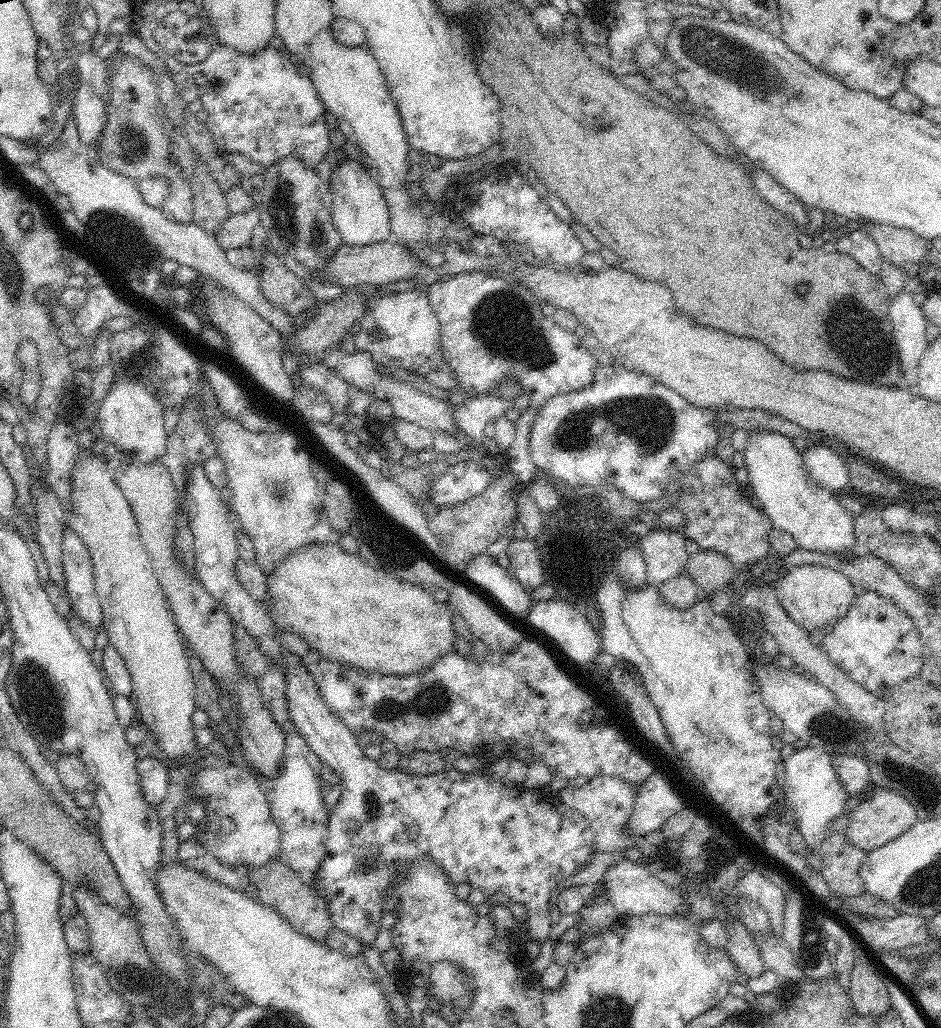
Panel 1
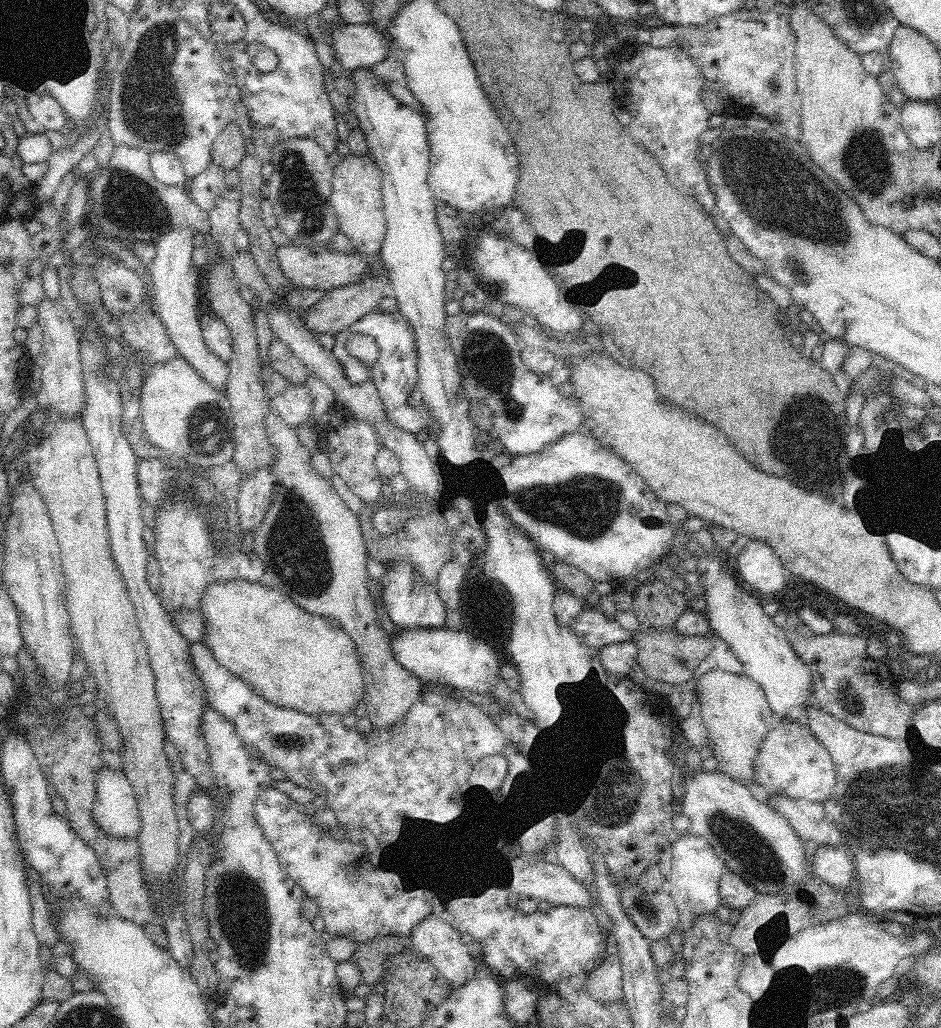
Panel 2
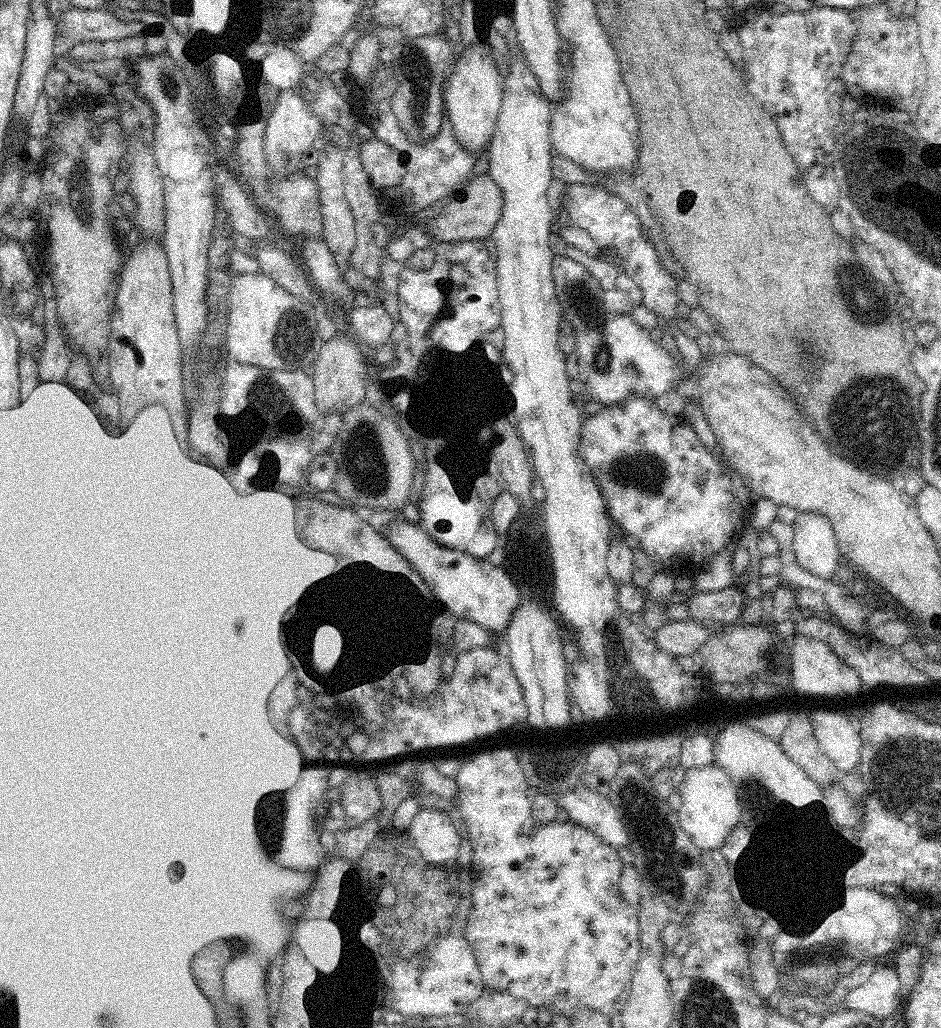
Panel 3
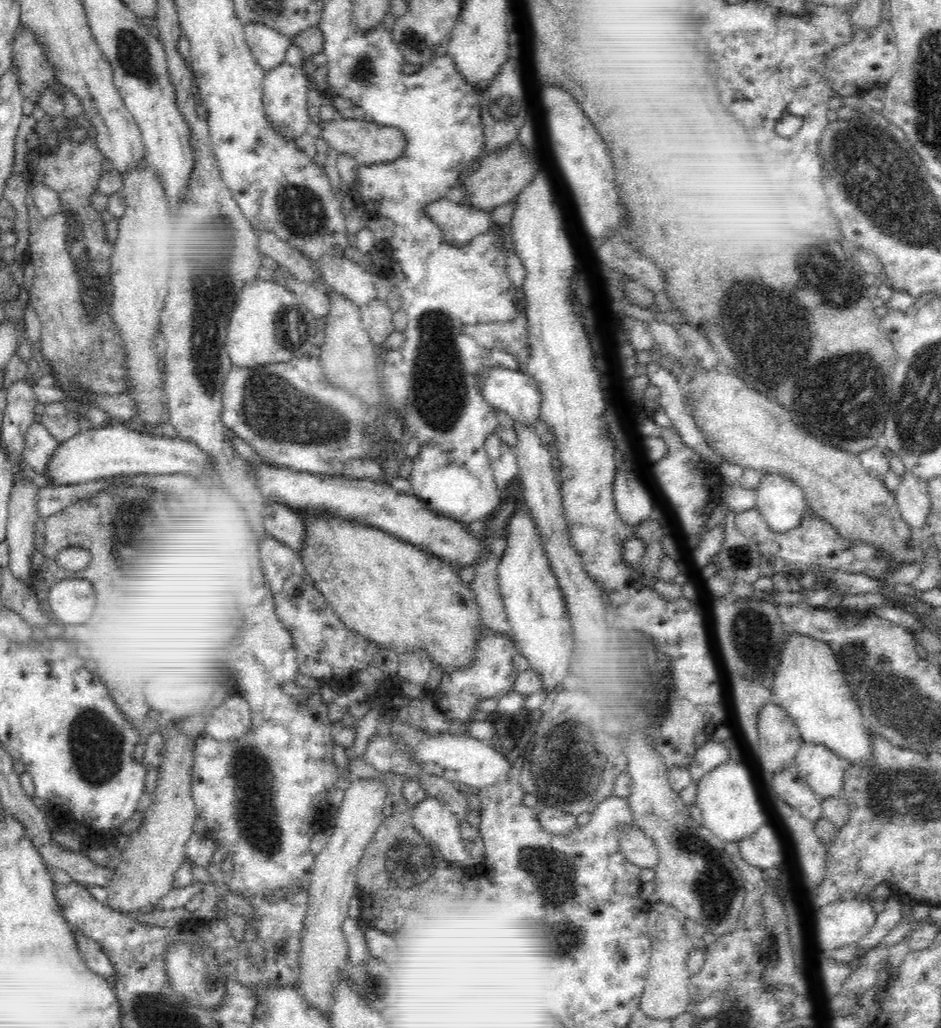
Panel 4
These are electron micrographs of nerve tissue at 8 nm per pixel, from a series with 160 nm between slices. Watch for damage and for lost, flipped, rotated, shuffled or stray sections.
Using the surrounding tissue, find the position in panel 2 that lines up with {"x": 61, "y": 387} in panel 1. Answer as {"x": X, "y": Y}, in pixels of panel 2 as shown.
{"x": 9, "y": 351}

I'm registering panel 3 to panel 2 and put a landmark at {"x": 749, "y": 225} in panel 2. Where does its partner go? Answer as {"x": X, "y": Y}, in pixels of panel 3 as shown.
{"x": 856, "y": 204}

